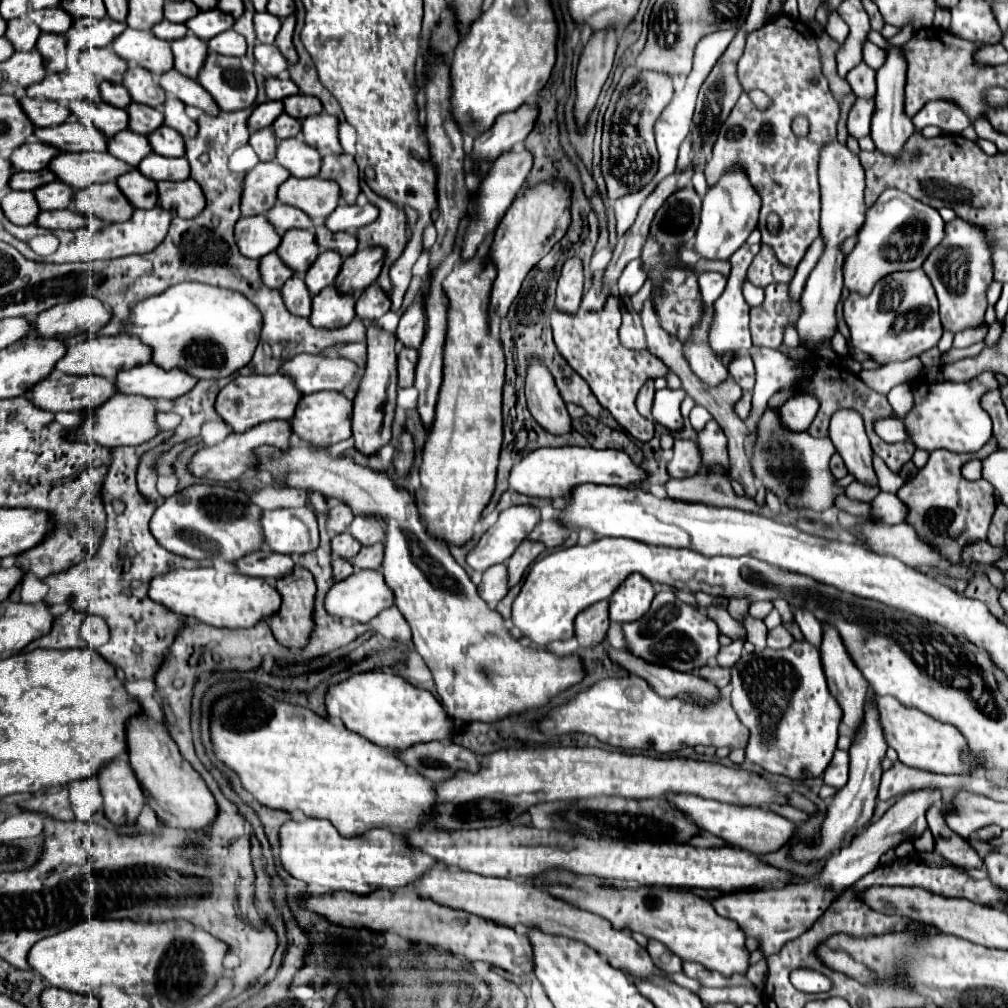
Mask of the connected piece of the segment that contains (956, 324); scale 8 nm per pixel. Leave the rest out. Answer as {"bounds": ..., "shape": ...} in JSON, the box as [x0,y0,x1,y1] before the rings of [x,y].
{"bounds":[923,218,993,332],"shape":[[[961,218],[947,224],[947,242],[935,250],[923,264],[925,274],[931,278],[931,284],[939,298],[939,316],[943,330],[963,332],[967,328],[979,328],[985,322],[985,290],[993,282],[991,258],[987,250],[987,238],[975,230],[975,226],[961,222]]]}

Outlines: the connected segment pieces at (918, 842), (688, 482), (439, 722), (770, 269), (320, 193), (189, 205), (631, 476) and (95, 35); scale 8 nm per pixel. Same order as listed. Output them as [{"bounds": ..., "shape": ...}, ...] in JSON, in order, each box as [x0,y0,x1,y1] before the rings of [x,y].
[{"bounds":[913,828,935,852],"shape":[[[927,828],[921,836],[917,836],[917,838],[913,840],[913,844],[915,844],[915,850],[917,850],[917,852],[931,852],[931,850],[933,850],[933,844],[935,844],[935,840],[933,840],[933,836],[931,836],[931,830]]]},{"bounds":[665,474,771,516],"shape":[[[695,474],[691,478],[683,478],[683,480],[669,480],[665,484],[667,496],[675,498],[675,500],[685,500],[685,502],[703,502],[703,504],[711,504],[711,506],[723,506],[723,508],[737,508],[737,510],[745,510],[745,512],[753,512],[753,514],[767,514],[771,516],[771,512],[767,510],[767,506],[757,504],[755,498],[749,496],[737,496],[729,484],[727,478],[703,478],[703,474]]]},{"bounds":[325,670,453,750],"shape":[[[383,670],[353,674],[329,688],[325,692],[325,710],[329,718],[339,718],[351,732],[391,750],[403,750],[415,742],[445,740],[453,734],[451,718],[443,714],[443,706],[431,692],[415,688],[405,678]]]},{"bounds":[747,246,795,286],"shape":[[[761,246],[761,252],[755,256],[753,264],[749,266],[747,280],[753,286],[767,286],[771,282],[791,282],[795,270],[783,266],[771,246]]]},{"bounds":[277,176,339,226],"shape":[[[319,176],[313,178],[287,178],[277,192],[277,200],[281,204],[303,210],[315,226],[319,226],[327,214],[337,208],[339,186],[335,182],[327,182]]]},{"bounds":[157,178,205,218],"shape":[[[191,178],[183,182],[157,182],[157,190],[159,190],[159,206],[171,210],[171,214],[175,216],[193,218],[205,206],[203,190]]]},{"bounds":[509,446,645,498],"shape":[[[563,446],[563,448],[537,448],[529,452],[521,462],[517,462],[509,472],[509,490],[535,496],[535,498],[559,498],[571,490],[571,486],[579,486],[585,482],[591,484],[615,484],[615,486],[627,486],[637,480],[643,480],[645,472],[631,462],[631,458],[621,450],[595,450],[595,448],[577,448],[577,446]]]},{"bounds":[65,18,127,50],"shape":[[[79,18],[73,20],[71,28],[65,32],[67,48],[87,50],[109,46],[115,34],[121,34],[127,26],[121,22],[111,22],[111,18]]]}]

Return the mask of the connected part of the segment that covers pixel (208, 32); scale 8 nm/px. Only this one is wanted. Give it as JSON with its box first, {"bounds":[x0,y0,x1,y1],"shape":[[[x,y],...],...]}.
{"bounds":[185,10,233,40],"shape":[[[205,10],[205,12],[199,12],[197,16],[193,16],[191,20],[185,22],[185,26],[201,40],[211,40],[213,36],[229,30],[233,26],[233,18],[231,14],[223,14],[221,10]]]}

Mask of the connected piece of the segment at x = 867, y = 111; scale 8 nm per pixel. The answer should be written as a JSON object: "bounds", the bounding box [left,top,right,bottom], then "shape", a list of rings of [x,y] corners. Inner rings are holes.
{"bounds":[847,100,875,140],"shape":[[[857,100],[855,106],[849,112],[849,120],[847,120],[847,130],[849,136],[853,136],[855,140],[863,138],[869,134],[869,124],[871,124],[871,110],[875,110],[875,102],[863,102]]]}

